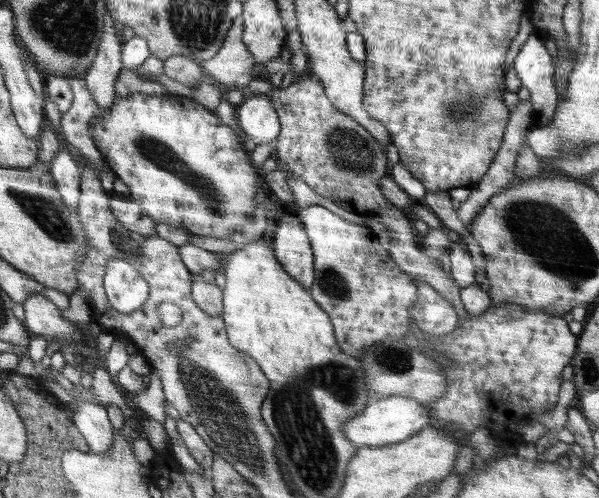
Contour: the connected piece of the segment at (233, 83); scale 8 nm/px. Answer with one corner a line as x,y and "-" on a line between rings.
236,17
220,50
210,60
200,64
204,74
232,89
240,89
253,80
252,68
256,62
244,44
243,28
242,18

